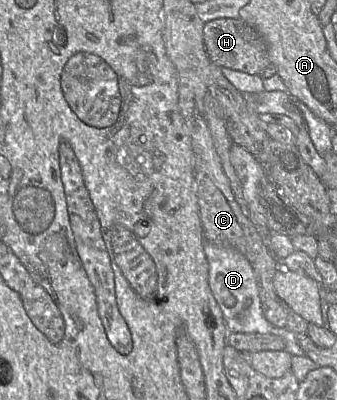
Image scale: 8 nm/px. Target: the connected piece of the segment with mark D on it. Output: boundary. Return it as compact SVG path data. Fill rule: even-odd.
M205 240L204 251L209 263L209 285L212 293L222 311L224 320L229 333L261 333L274 334L282 337L285 341L285 351L297 356L305 356L305 353L299 345L299 336L288 330L286 327L277 327L271 324L264 316L259 297L259 285L249 260L239 250L228 245L220 245ZM245 300L252 300L252 304L245 308Z

